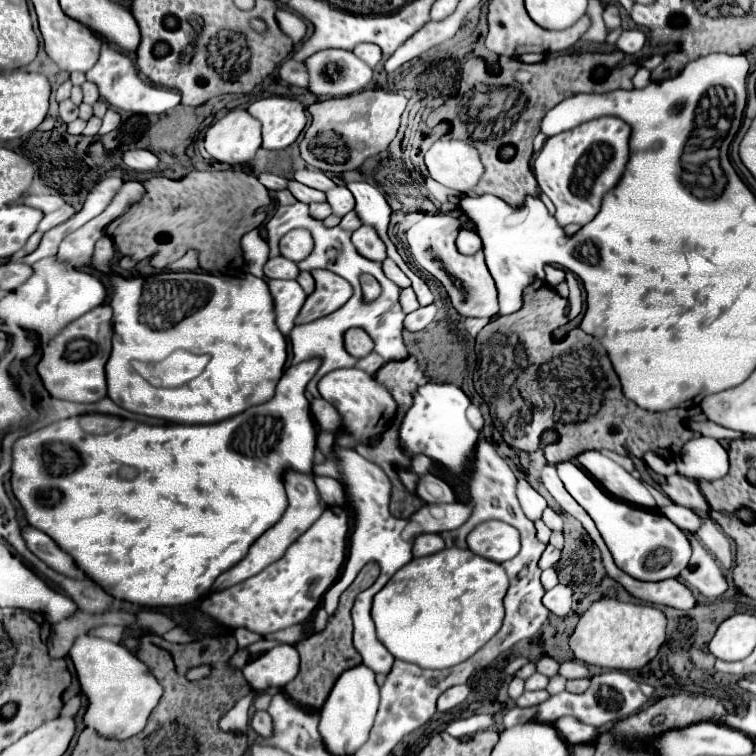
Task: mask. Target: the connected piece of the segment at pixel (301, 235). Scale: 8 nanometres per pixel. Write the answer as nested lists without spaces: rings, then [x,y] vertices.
[[[290,230],[282,240],[280,240],[280,254],[284,258],[290,258],[294,262],[304,260],[312,252],[312,236],[306,230]]]

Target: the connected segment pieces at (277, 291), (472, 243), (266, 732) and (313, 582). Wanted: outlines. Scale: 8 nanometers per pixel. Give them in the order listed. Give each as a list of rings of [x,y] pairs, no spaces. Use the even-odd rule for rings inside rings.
[[[268,280],[270,294],[274,298],[276,308],[276,324],[284,336],[294,328],[294,320],[300,314],[306,292],[296,280]]]
[[[460,230],[456,246],[458,246],[458,252],[472,256],[474,252],[478,252],[482,248],[482,240],[474,230]]]
[[[256,712],[252,716],[252,730],[262,736],[262,738],[270,738],[272,736],[272,718],[268,712]]]
[[[328,506],[324,514],[304,532],[280,558],[260,574],[220,592],[212,592],[202,600],[202,610],[222,620],[230,628],[248,628],[256,634],[272,634],[276,630],[300,624],[320,606],[324,592],[334,584],[346,558],[350,532],[350,516],[342,506]]]

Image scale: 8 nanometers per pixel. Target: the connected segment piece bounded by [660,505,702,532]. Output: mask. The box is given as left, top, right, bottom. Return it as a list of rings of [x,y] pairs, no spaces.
[[[667,505],[662,507],[660,512],[682,530],[696,532],[696,530],[700,528],[702,520],[700,520],[700,516],[698,516],[696,512],[692,512],[692,510],[688,510],[688,508],[680,507],[678,505],[675,507],[671,506],[670,509],[672,508],[673,510],[669,511],[669,505]]]

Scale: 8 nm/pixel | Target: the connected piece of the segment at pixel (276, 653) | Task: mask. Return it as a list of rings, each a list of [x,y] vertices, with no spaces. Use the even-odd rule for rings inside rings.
[[[276,646],[244,666],[244,678],[254,690],[284,688],[298,674],[298,652],[294,646]]]

